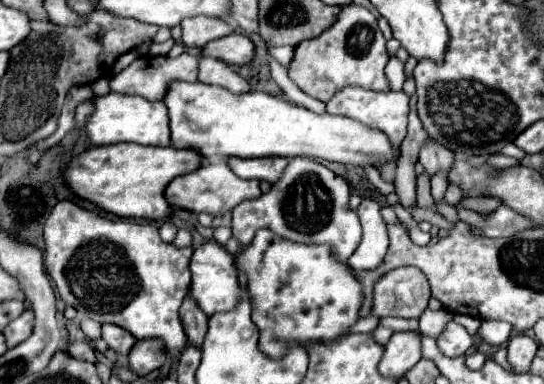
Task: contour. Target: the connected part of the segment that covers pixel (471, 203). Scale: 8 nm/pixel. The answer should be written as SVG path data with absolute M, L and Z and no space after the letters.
M471 197L461 202L461 208L473 210L478 213L489 214L501 205L501 202L492 197Z

